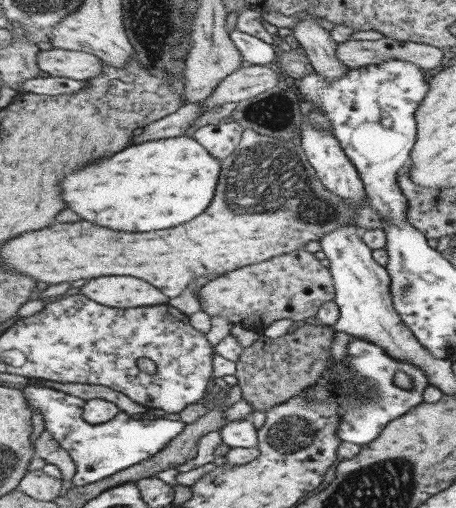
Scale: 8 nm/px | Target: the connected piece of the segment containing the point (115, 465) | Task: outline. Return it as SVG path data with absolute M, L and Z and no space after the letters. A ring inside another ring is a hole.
M35 384L22 388L25 391L25 395L29 398L28 404L30 404L30 408L42 415L44 425L46 429L52 433L54 440L58 441L60 446L69 452L76 467L76 472L71 481L76 486L96 483L114 474L118 474L124 469L128 469L129 467L138 465L138 463L142 463L142 461L150 459L150 457L156 455L156 453L160 453L164 447L168 446L170 441L176 439L176 437L186 429L187 425L187 423L182 420L175 421L165 418L142 420L134 419L133 417L132 419L130 415L123 411L120 415L116 415L115 419L108 421L108 423L92 425L88 423L83 416L86 400Z

